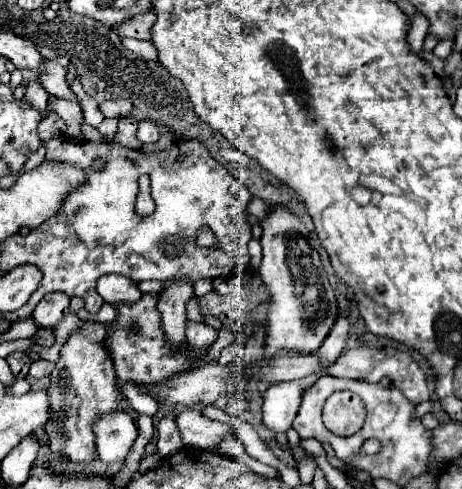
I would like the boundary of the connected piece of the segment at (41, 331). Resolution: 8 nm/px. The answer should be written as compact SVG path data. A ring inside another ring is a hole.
M38 328L38 332L36 332L34 338L36 338L36 344L44 346L44 348L50 348L54 344L54 334L48 328Z

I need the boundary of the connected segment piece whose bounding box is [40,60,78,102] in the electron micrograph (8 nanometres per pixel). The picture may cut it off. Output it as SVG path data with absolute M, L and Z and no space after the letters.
M42 60L40 72L42 72L40 74L40 84L42 84L42 88L48 94L54 94L54 96L78 102L74 92L68 88L68 82L66 82L67 69L64 66L60 66L54 60Z

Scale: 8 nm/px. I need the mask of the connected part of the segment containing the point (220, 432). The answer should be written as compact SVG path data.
M182 410L176 418L176 428L182 436L182 444L186 448L208 448L218 446L226 434L234 434L230 424L214 422L200 414L198 410Z

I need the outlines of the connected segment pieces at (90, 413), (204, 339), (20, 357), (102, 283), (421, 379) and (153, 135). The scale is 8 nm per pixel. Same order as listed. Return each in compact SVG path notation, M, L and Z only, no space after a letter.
M82 322L78 330L72 330L64 346L60 348L60 358L50 374L48 396L52 400L52 420L46 424L46 434L50 436L52 452L70 456L72 462L86 462L96 456L92 424L98 414L118 412L124 406L124 398L118 392L114 362L106 348L106 326L100 322Z
M188 320L188 328L186 328L186 340L192 346L194 352L204 350L206 346L214 344L218 338L218 330L214 330L212 326L204 324L204 322L190 322Z
M14 352L14 354L10 354L10 356L6 358L6 362L10 364L12 374L14 374L16 378L26 378L26 376L28 376L28 368L30 368L30 364L32 364L32 360L28 358L28 354L24 354L24 352Z
M104 274L98 280L96 290L110 304L114 304L114 302L136 302L142 296L142 292L138 290L138 284L120 276L120 274Z
M352 348L346 354L342 354L336 364L332 368L328 368L330 376L338 376L338 378L352 378L352 380L366 380L372 384L378 384L384 376L392 382L394 388L398 388L412 404L420 404L424 400L430 398L430 388L428 388L428 380L424 376L424 372L420 370L418 364L414 364L414 360L410 360L410 352L408 350L396 350L396 348Z
M142 120L140 126L138 126L138 130L136 130L136 138L142 144L154 144L154 142L158 142L158 138L160 138L158 126L152 120Z

